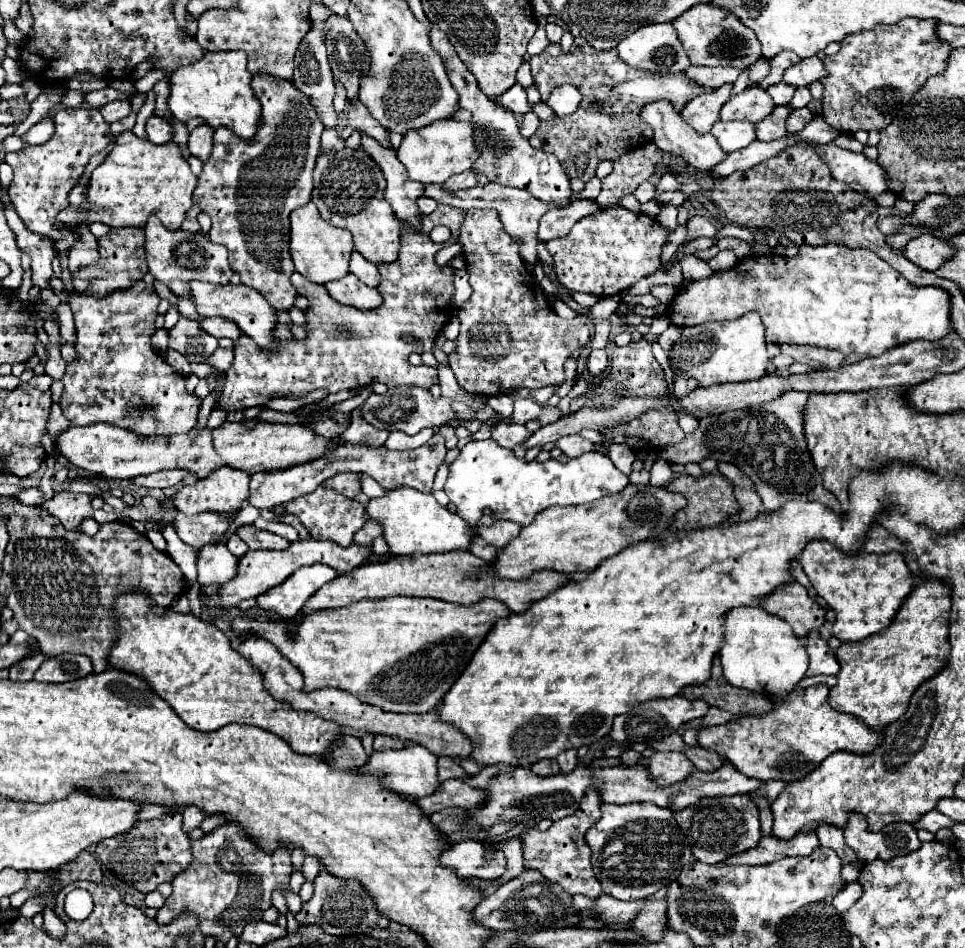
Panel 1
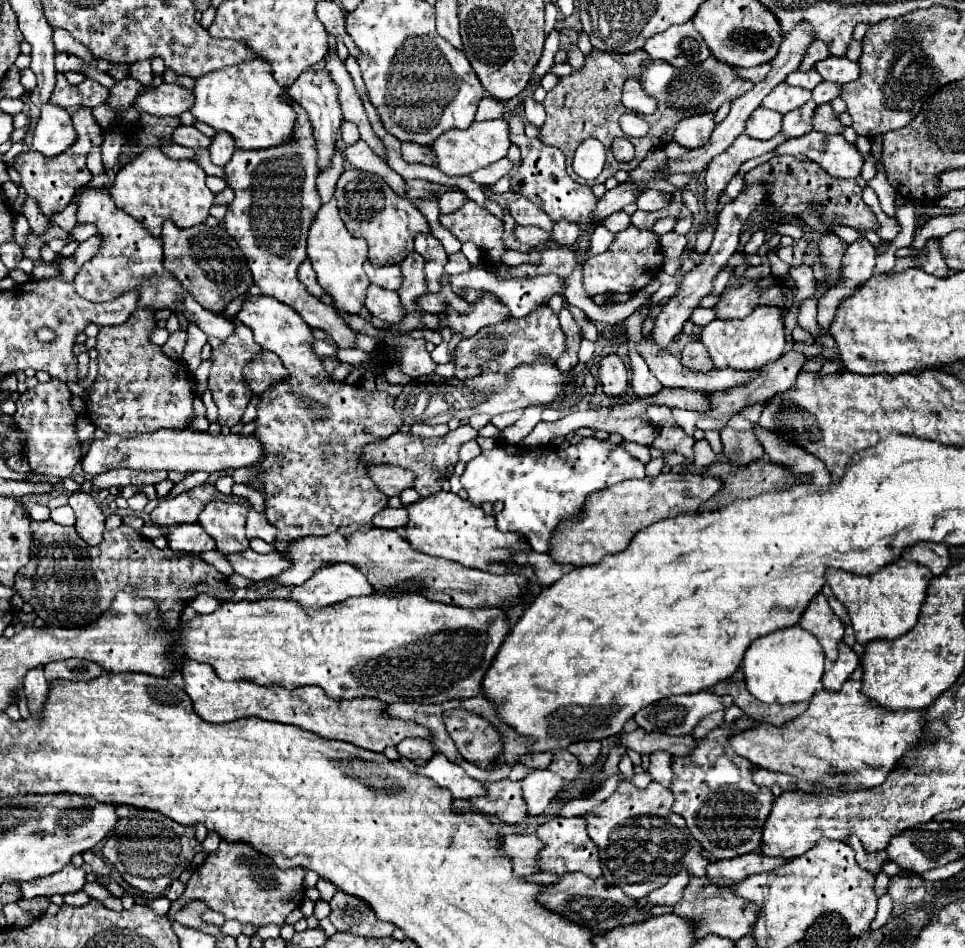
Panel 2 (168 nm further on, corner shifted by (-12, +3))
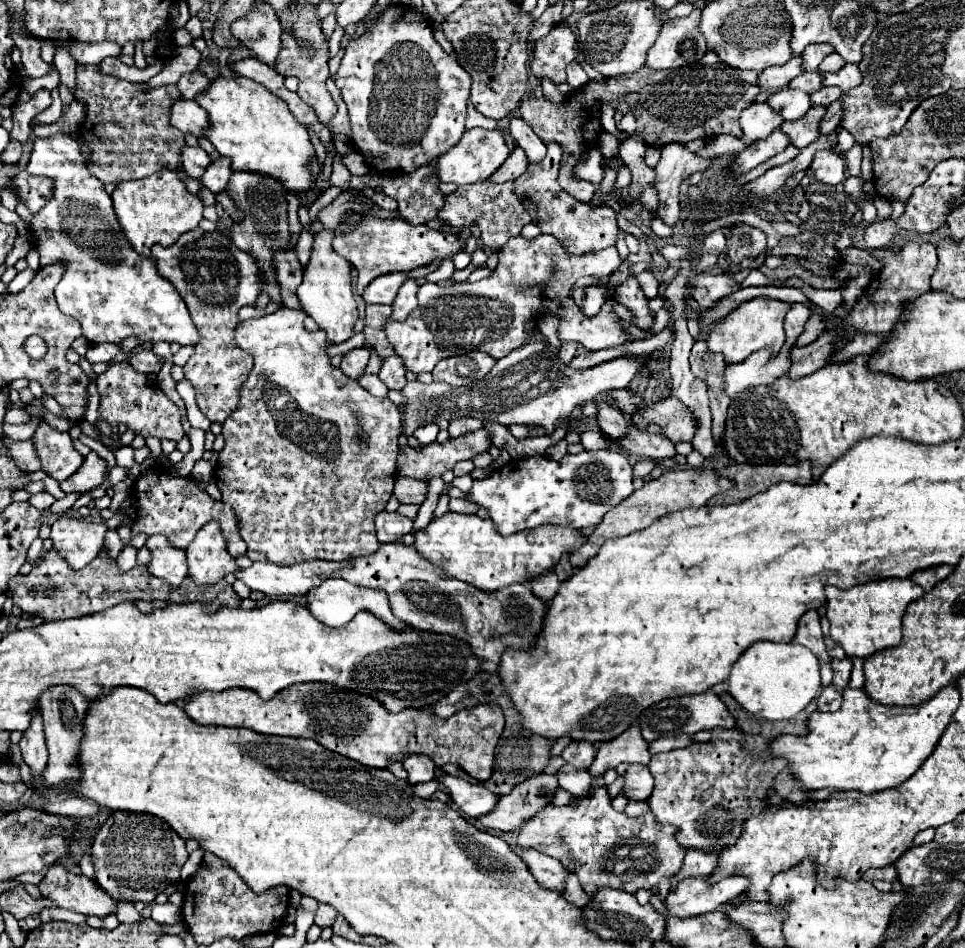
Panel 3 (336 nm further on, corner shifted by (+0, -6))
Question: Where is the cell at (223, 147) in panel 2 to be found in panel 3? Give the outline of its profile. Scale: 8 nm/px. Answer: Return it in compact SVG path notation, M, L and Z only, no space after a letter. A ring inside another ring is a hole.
M219 158L215 162L211 162L211 168L207 168L207 172L203 174L201 182L207 190L211 190L215 196L227 190L227 182L231 176L231 164L227 158Z

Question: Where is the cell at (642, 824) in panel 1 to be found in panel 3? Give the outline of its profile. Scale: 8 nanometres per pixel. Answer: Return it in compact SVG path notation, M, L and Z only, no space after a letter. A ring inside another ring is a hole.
M595 788L593 794L587 800L577 800L575 806L549 806L543 808L539 814L535 814L533 818L529 818L525 822L525 826L519 830L517 834L517 846L521 850L533 848L539 850L547 856L557 858L565 870L575 872L579 876L581 888L593 896L597 890L601 888L619 888L623 892L635 894L637 890L645 888L657 888L659 880L675 876L681 866L683 866L683 858L685 858L685 848L677 842L675 838L675 828L673 826L661 826L657 824L655 816L651 812L647 812L645 816L639 818L631 818L623 812L615 812L611 806L611 798L607 794L605 788Z

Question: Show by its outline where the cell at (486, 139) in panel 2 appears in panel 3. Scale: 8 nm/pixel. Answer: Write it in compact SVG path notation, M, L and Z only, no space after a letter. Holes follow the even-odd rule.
M473 128L465 130L459 144L455 144L449 152L437 158L439 178L441 182L453 182L453 184L473 184L487 180L509 156L509 148L503 140L503 134L499 130L485 130L485 128Z

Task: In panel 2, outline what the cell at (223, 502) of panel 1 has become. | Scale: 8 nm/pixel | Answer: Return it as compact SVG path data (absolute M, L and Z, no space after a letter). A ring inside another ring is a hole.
M219 499L205 503L199 513L199 523L215 539L217 551L227 555L249 549L249 539L245 537L245 517L251 507L253 505L247 499L243 503L223 503Z

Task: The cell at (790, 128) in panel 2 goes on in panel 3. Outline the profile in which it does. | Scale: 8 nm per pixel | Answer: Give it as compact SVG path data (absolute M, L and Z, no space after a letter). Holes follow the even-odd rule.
M813 106L811 112L807 112L807 116L803 116L803 120L795 120L795 122L785 122L783 124L783 132L787 132L787 136L791 136L791 144L795 144L797 148L805 148L809 146L813 140L819 138L819 122L825 116L825 106Z

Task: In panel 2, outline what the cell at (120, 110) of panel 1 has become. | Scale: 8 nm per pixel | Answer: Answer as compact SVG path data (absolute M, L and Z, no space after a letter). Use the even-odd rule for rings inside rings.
M161 83L159 87L139 95L133 101L133 107L137 111L157 115L157 117L163 117L163 115L179 117L183 111L191 109L191 91L179 85Z

